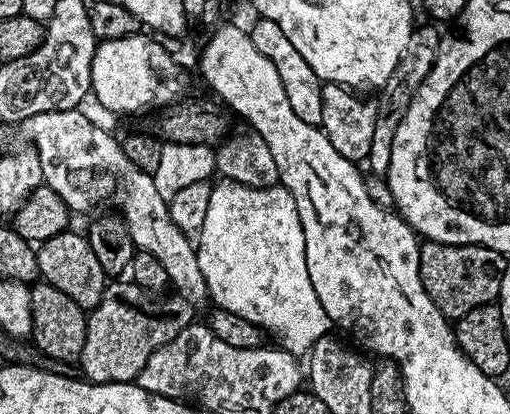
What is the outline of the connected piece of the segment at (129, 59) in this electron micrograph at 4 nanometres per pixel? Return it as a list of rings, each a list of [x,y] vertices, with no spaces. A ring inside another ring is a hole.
[[[151,34],[101,40],[95,45],[91,67],[93,100],[107,112],[143,112],[146,108],[163,110],[184,95],[183,72],[179,64]]]

